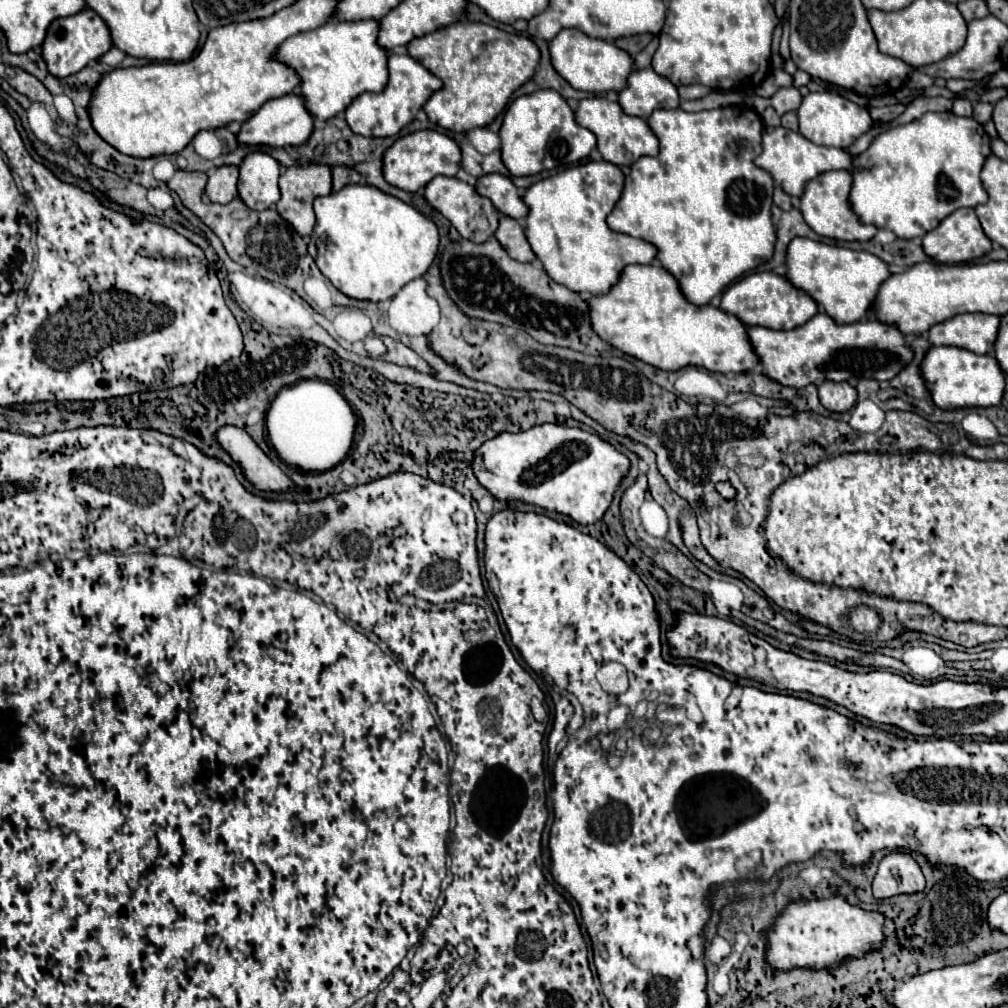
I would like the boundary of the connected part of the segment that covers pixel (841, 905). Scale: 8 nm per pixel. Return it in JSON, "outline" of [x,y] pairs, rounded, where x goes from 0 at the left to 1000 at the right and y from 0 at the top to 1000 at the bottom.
{"outline":[[[815,891],[806,895],[788,895],[772,909],[770,919],[762,923],[762,954],[772,962],[794,960],[827,960],[841,948],[853,948],[869,940],[875,933],[875,909],[857,905],[839,897],[835,891]]]}

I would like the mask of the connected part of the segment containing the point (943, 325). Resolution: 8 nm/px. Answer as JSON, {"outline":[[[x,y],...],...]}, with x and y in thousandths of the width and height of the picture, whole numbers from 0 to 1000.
{"outline":[[[950,312],[923,325],[927,343],[950,343],[966,351],[980,351],[988,341],[992,313],[984,312]]]}

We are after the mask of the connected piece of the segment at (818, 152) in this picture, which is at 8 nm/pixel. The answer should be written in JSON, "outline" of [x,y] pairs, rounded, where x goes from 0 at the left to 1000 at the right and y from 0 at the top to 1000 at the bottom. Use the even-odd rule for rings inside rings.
{"outline":[[[776,125],[758,129],[756,147],[758,147],[758,151],[748,159],[750,165],[764,171],[766,177],[778,187],[778,190],[788,196],[794,196],[798,192],[798,183],[802,183],[802,179],[813,175],[813,171],[823,171],[823,169],[845,171],[847,169],[847,155],[843,151],[839,151],[835,147],[808,143],[802,137],[798,137],[794,131],[786,131]]]}

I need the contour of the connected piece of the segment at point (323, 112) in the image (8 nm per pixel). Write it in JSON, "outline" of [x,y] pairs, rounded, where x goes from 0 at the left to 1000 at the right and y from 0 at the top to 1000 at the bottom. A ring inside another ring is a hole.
{"outline":[[[327,18],[321,26],[298,32],[278,44],[274,58],[290,65],[300,77],[298,93],[312,117],[325,119],[345,107],[359,91],[379,91],[385,83],[385,50],[375,44],[375,20],[341,22]]]}

